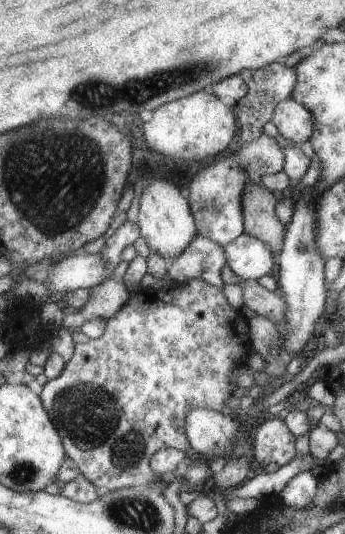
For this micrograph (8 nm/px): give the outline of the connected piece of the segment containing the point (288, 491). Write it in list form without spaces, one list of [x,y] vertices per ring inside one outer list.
[[[302,471],[281,490],[279,501],[294,510],[308,509],[317,496],[317,480],[308,471]]]

